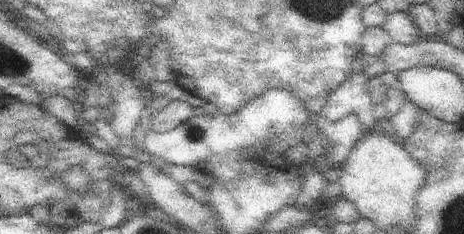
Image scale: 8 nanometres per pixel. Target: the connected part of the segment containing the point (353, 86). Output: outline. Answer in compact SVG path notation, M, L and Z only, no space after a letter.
M360 54L353 60L353 73L330 95L320 112L321 116L336 122L354 113L361 122L363 132L371 134L380 122L373 115L374 102L368 92L369 78L365 68L366 64L374 61L380 61L380 58Z

